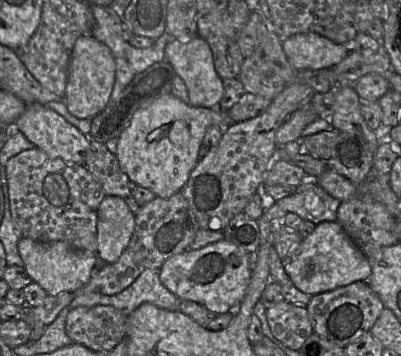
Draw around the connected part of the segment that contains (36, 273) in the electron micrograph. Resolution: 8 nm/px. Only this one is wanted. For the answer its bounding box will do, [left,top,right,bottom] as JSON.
[18,237,97,296]

